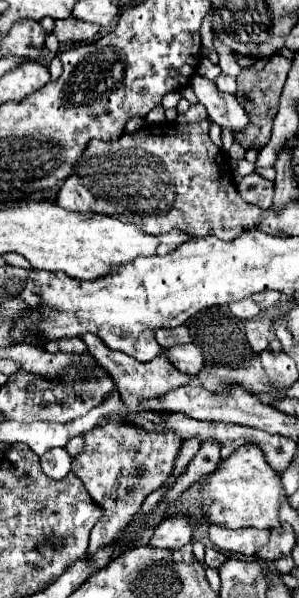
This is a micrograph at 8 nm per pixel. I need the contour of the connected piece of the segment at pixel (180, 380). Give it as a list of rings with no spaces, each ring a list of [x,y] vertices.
[[[87,333],[87,335],[81,335],[79,339],[85,341],[87,351],[99,361],[99,365],[109,371],[109,375],[111,375],[113,381],[115,381],[115,387],[119,387],[119,393],[121,393],[121,399],[123,399],[125,407],[127,407],[131,413],[147,411],[147,409],[143,409],[143,407],[139,405],[139,399],[141,399],[141,397],[159,397],[159,395],[167,393],[167,391],[171,391],[171,389],[175,389],[175,387],[181,387],[181,385],[185,385],[185,383],[189,381],[187,375],[179,373],[179,371],[173,367],[173,363],[167,359],[167,355],[159,355],[159,357],[155,357],[153,361],[141,363],[141,361],[137,361],[137,359],[121,353],[121,351],[111,351],[109,347],[105,347],[105,343],[103,343],[97,335]]]

